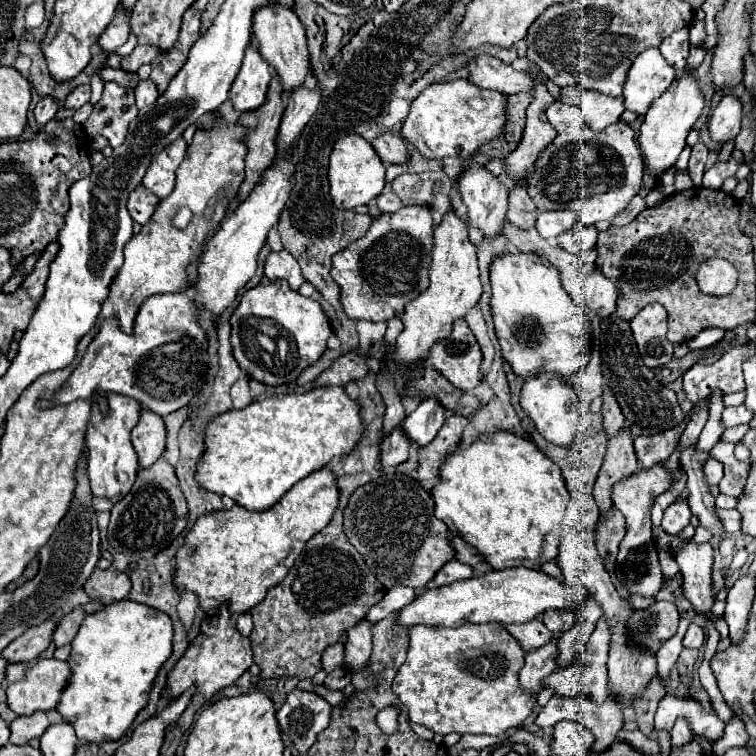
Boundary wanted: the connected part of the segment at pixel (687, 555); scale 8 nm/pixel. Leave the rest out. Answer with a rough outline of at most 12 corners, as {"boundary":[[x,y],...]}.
{"boundary":[[685,539],[675,549],[683,595],[709,617],[713,545]]}

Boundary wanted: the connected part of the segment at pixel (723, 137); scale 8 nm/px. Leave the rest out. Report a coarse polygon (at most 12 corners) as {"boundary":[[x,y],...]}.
{"boundary":[[723,95],[707,123],[711,141],[733,141],[743,117],[741,101]]}

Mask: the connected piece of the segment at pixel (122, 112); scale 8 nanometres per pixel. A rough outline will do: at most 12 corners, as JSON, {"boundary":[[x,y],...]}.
{"boundary":[[105,83],[85,129],[121,147],[137,115],[133,89]]}

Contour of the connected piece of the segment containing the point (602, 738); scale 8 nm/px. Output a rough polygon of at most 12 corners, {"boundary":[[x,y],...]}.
{"boundary":[[585,693],[551,701],[535,725],[577,721],[597,737],[591,753],[615,741],[625,707],[611,693],[595,703]]}

